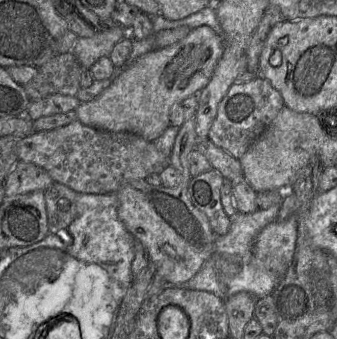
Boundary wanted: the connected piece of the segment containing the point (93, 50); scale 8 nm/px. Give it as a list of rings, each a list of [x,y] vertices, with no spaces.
[[[117,25],[107,31],[98,31],[92,37],[78,37],[72,48],[82,68],[90,68],[98,59],[109,56],[116,43],[128,35],[128,30]]]

